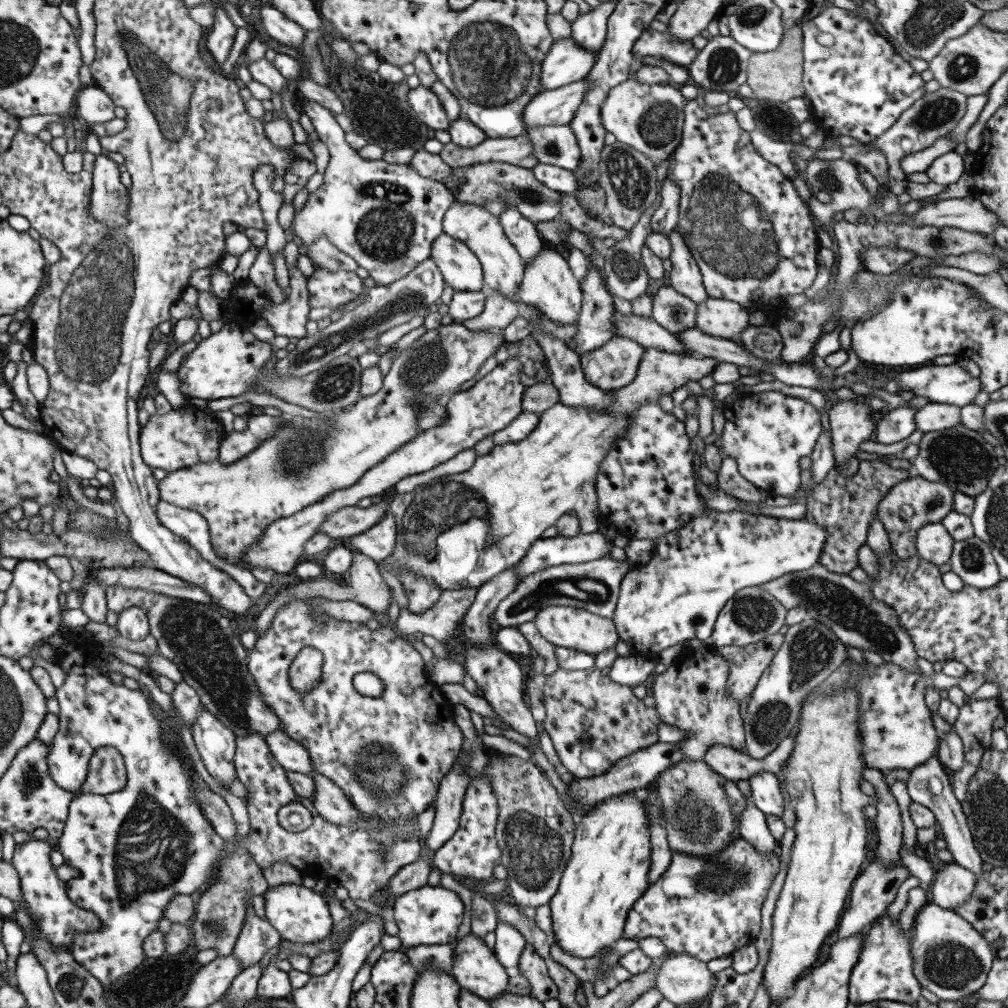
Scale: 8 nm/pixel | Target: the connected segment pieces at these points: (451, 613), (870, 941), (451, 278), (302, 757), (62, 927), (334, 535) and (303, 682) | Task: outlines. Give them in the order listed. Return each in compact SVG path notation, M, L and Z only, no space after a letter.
M477 588L442 591L437 603L419 615L409 613L405 608L399 608L393 629L403 640L405 636L422 634L433 637L439 643L447 644L451 641L457 625L460 625L463 615L473 603L476 591Z
M885 912L865 927L866 934L860 939L862 949L857 964L851 969L847 989L848 1002L853 1004L890 1000L911 1005L921 996L921 986L912 973L912 927L903 935L897 921L889 920Z
M441 234L430 248L430 259L439 269L445 284L454 291L480 291L483 286L482 268L478 258L460 241Z
M277 729L267 733L264 741L271 756L285 771L300 772L309 776L315 772L308 752L283 731Z
M29 840L22 844L15 843L15 850L10 863L19 877L19 888L26 912L36 924L38 934L56 950L70 953L70 943L74 936L80 933L91 933L101 929L101 922L91 911L75 906L65 890L65 881L60 880L53 871L54 866L49 861L51 846L46 841Z
M386 501L372 503L367 508L360 508L357 505L346 506L327 515L319 523L317 532L326 534L333 540L341 539L343 536L352 537L365 532L379 522L387 510Z
M301 648L288 664L287 681L299 693L307 693L321 678L322 652L315 648Z

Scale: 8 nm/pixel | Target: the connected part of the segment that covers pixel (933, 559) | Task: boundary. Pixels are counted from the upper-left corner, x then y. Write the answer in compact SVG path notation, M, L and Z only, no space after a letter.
M940 522L927 523L915 533L916 554L939 568L951 557L952 539Z

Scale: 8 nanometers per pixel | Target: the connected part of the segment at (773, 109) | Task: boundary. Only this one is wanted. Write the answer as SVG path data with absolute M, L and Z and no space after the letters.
M799 25L785 28L775 50L751 53L746 66L746 82L753 92L752 98L743 98L743 105L753 115L755 129L771 140L785 143L802 143L798 134L798 122L793 118L786 102L789 98L802 97L802 32Z

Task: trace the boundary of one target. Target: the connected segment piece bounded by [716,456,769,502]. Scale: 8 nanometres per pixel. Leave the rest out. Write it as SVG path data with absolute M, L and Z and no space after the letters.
M726 456L722 458L716 472L716 486L726 494L747 502L762 502L769 496L751 482L747 482L738 472L736 460Z

